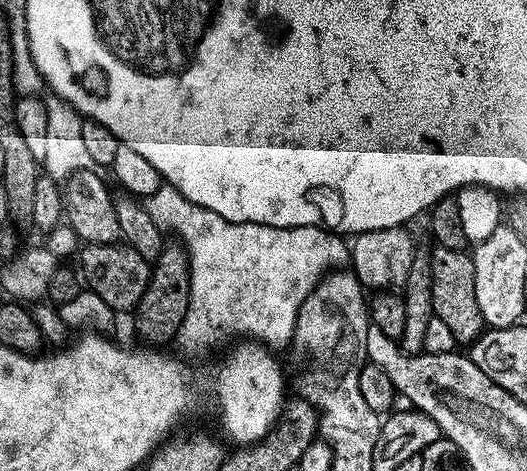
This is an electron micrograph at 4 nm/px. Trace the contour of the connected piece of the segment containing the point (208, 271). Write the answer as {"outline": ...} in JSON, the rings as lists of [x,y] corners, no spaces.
{"outline":[[[165,183],[156,191],[156,195],[145,198],[144,208],[148,211],[148,215],[152,215],[152,223],[156,223],[156,227],[160,227],[167,234],[175,233],[179,237],[175,238],[181,242],[186,254],[190,257],[190,302],[188,303],[186,318],[176,338],[177,344],[182,344],[183,351],[181,350],[181,352],[183,354],[206,353],[213,345],[220,344],[225,339],[226,333],[239,333],[239,338],[257,341],[259,345],[267,346],[274,351],[278,351],[281,345],[289,346],[294,340],[294,328],[296,327],[296,319],[302,304],[310,298],[314,288],[322,282],[327,273],[345,266],[342,264],[347,264],[350,261],[351,246],[347,242],[345,245],[342,242],[345,240],[339,234],[332,233],[329,229],[323,229],[321,225],[305,225],[304,227],[281,229],[280,227],[268,227],[267,225],[257,225],[256,223],[232,223],[231,221],[226,221],[220,215],[216,215],[216,211],[208,211],[204,207],[184,199],[184,195],[180,195],[180,191],[176,191],[172,186]]]}

